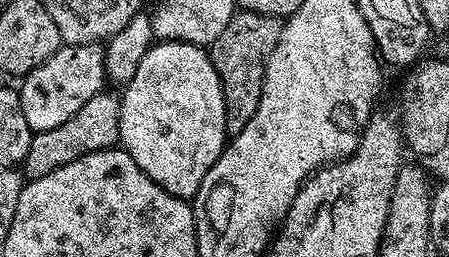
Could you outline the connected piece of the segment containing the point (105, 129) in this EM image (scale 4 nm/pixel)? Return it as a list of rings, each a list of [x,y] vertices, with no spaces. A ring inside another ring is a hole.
[[[100,92],[97,96],[93,96],[93,100],[89,100],[89,104],[85,104],[85,108],[81,108],[81,112],[69,116],[69,120],[65,120],[65,124],[32,133],[29,156],[25,156],[21,167],[22,173],[28,179],[49,176],[49,172],[57,172],[57,168],[61,168],[89,152],[109,150],[119,142],[120,99],[116,95],[114,97],[107,93]]]

